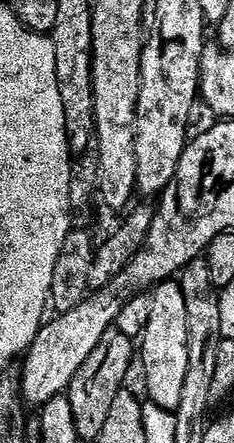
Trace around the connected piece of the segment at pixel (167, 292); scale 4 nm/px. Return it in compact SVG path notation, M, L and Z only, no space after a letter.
M173 279L160 282L152 290L151 296L153 298L153 302L151 303L151 319L147 319L147 327L139 338L139 365L145 368L145 389L149 392L148 400L159 407L175 411L179 407L179 395L183 395L183 375L187 375L187 303L183 299L183 291L180 284Z

